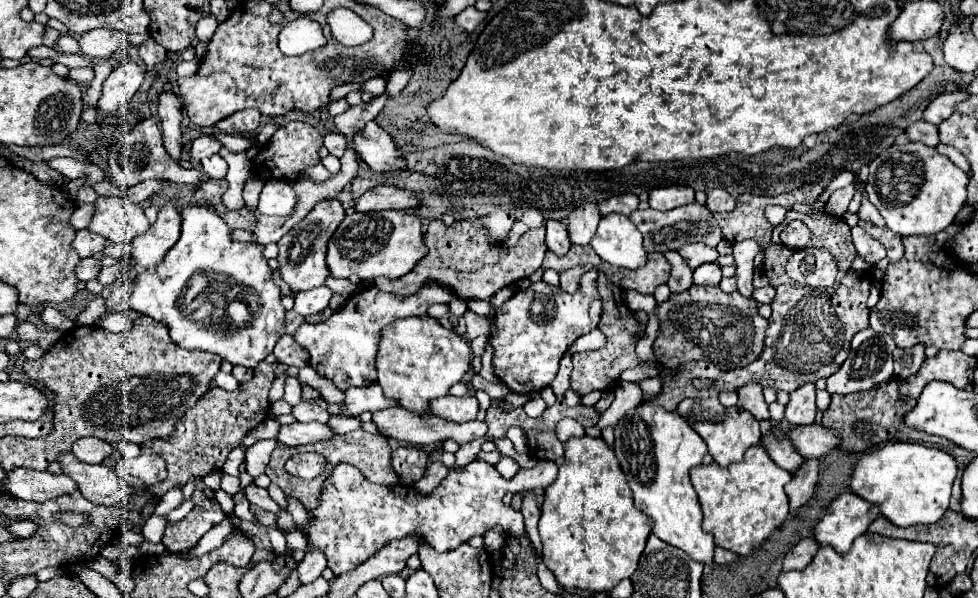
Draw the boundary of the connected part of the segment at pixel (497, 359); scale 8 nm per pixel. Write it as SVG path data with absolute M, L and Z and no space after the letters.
M580 278L580 288L574 294L550 286L546 282L536 282L528 290L516 292L508 302L504 302L496 314L496 336L490 344L494 348L492 366L494 374L512 392L528 394L538 392L552 384L558 362L568 350L568 346L582 334L592 332L602 316L602 300L594 278Z

